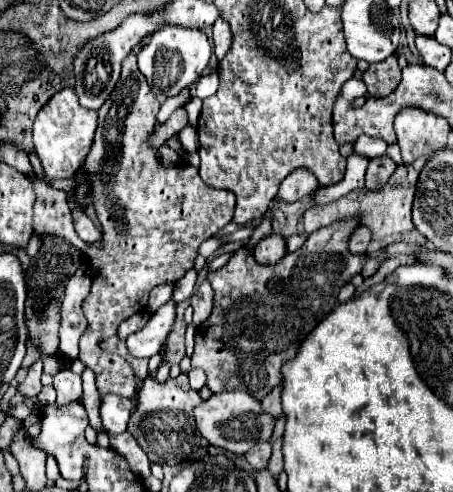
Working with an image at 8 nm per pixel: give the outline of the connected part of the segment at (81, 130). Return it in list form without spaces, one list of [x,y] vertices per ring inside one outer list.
[[[64,88],[48,100],[34,120],[34,148],[42,160],[42,168],[48,178],[72,178],[86,154],[90,152],[98,114],[80,106],[78,96],[72,88]]]

